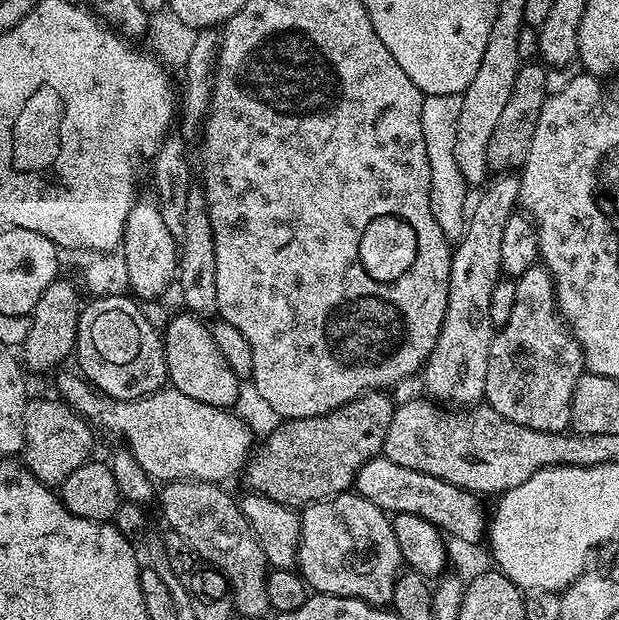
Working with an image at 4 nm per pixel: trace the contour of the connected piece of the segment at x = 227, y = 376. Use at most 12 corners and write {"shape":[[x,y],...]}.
{"shape":[[170,314],[163,330],[168,382],[232,408],[231,373],[204,318]]}

